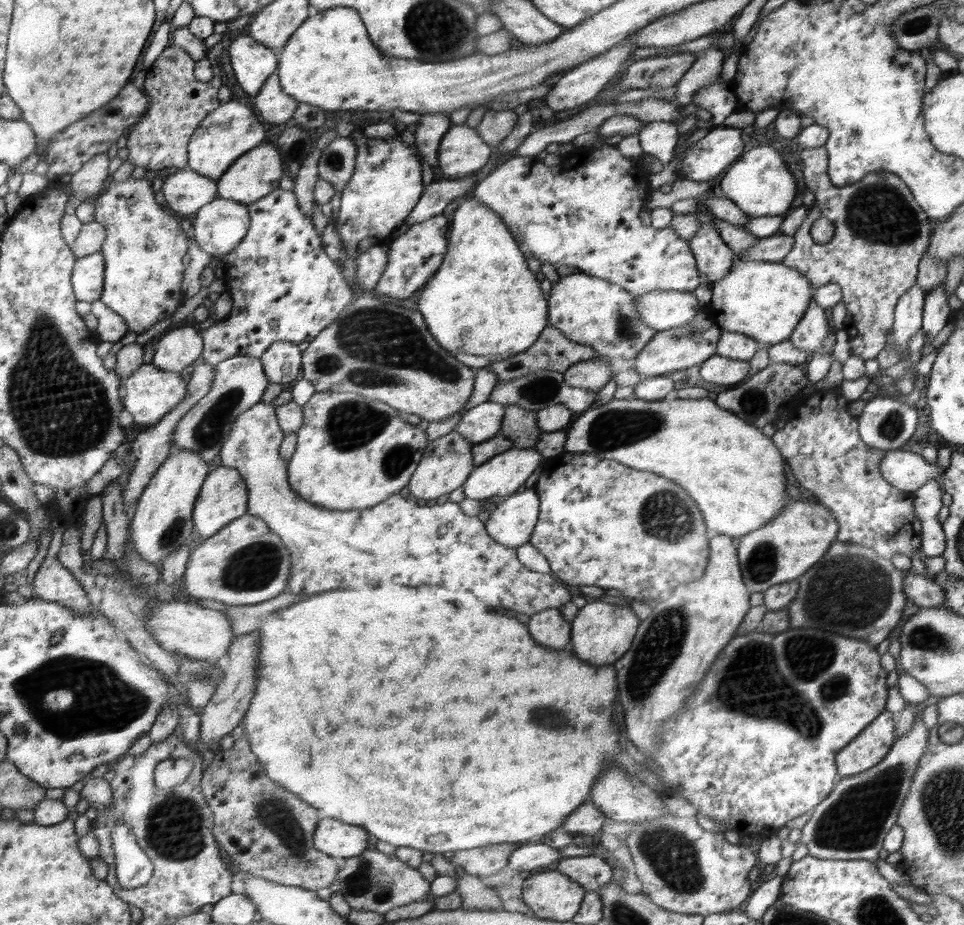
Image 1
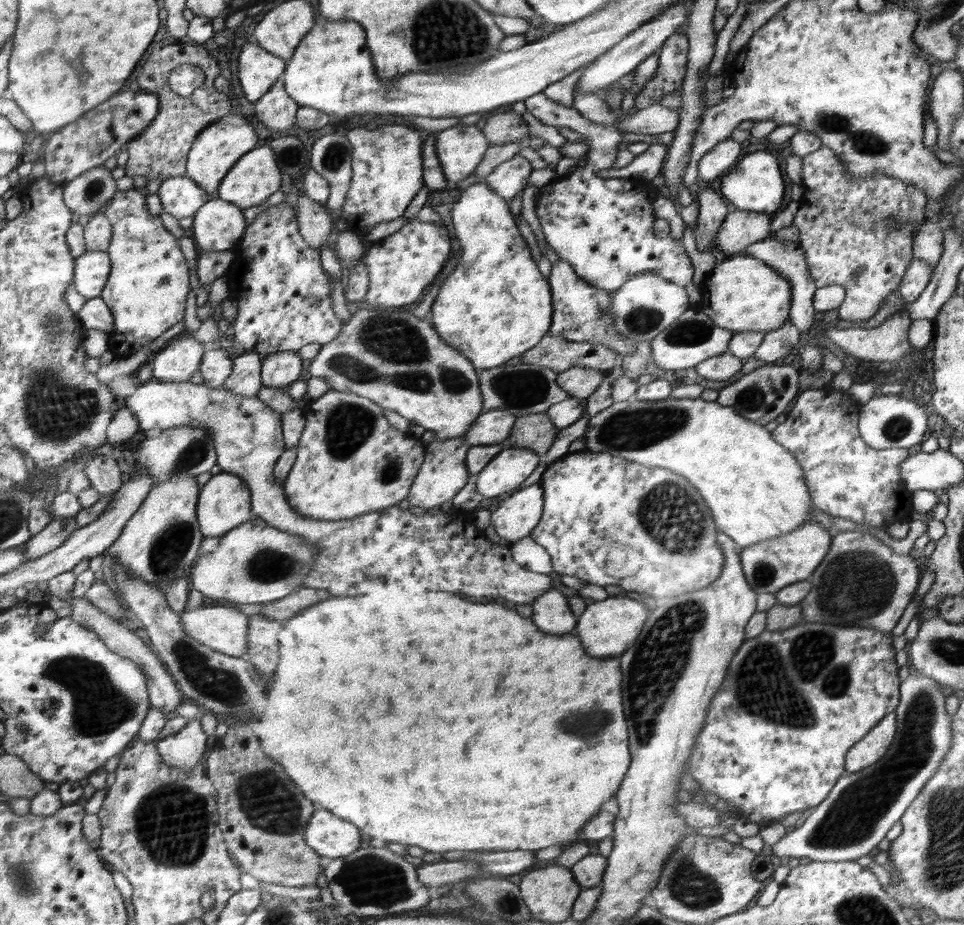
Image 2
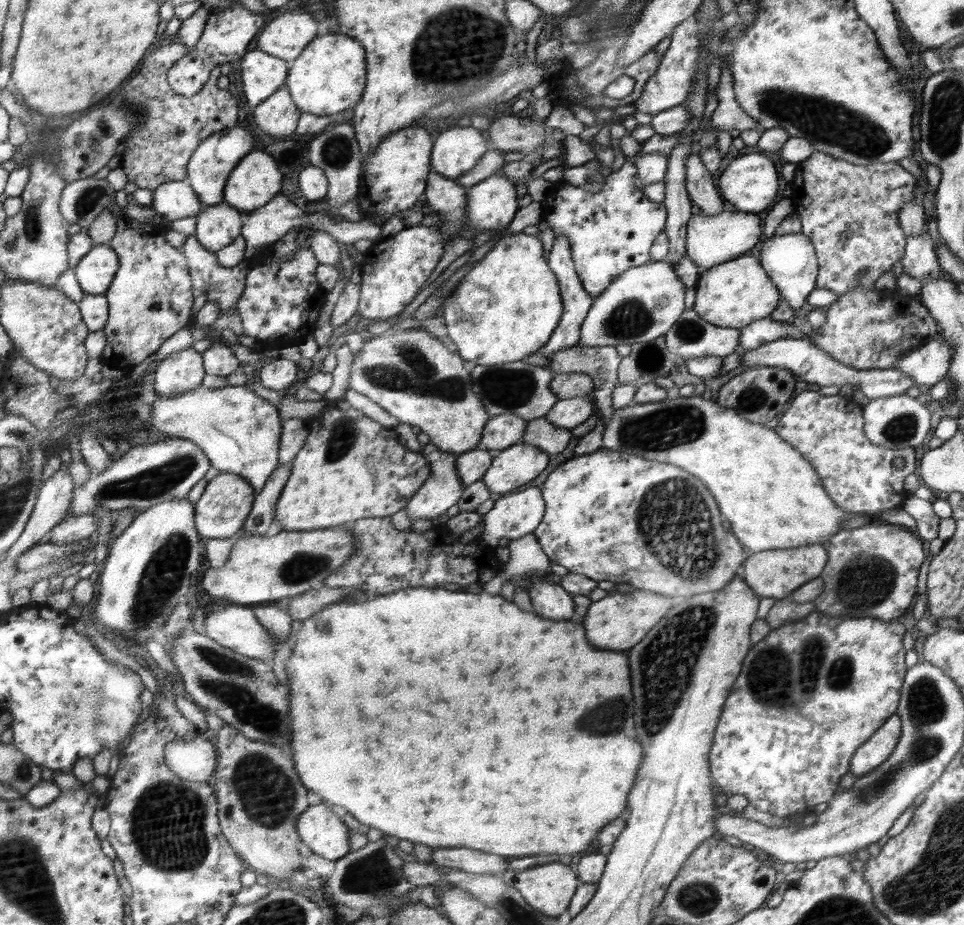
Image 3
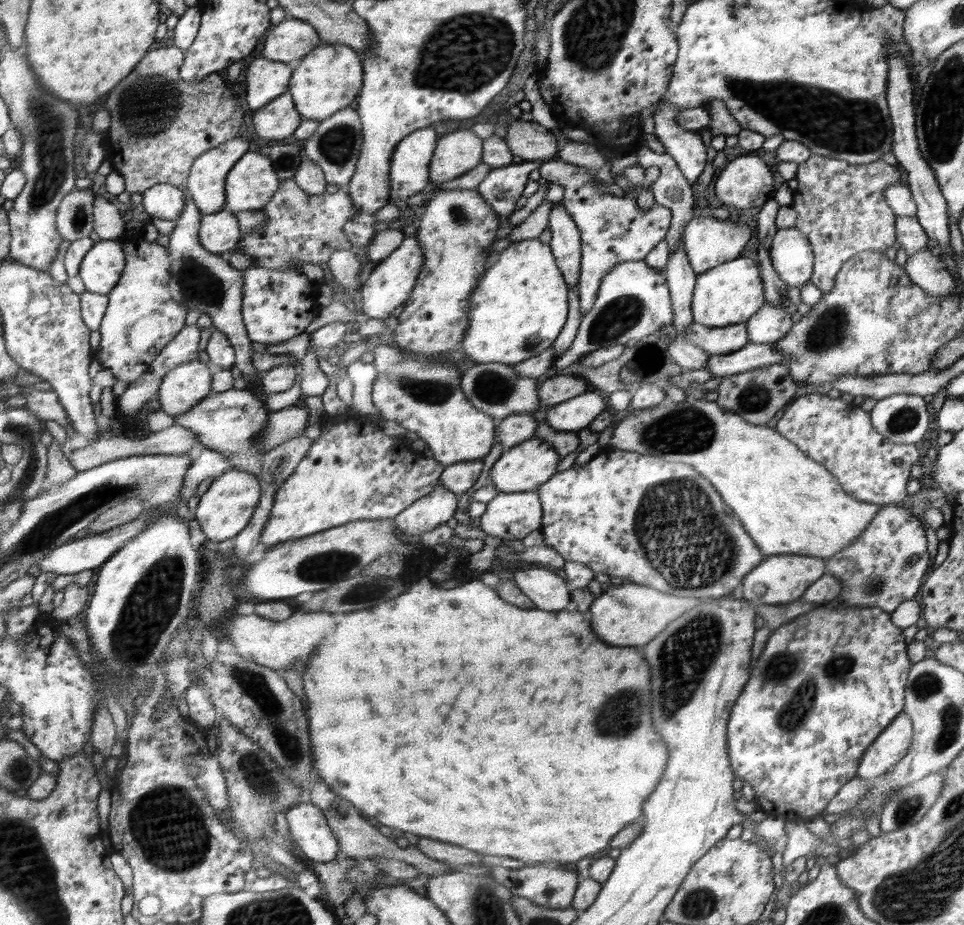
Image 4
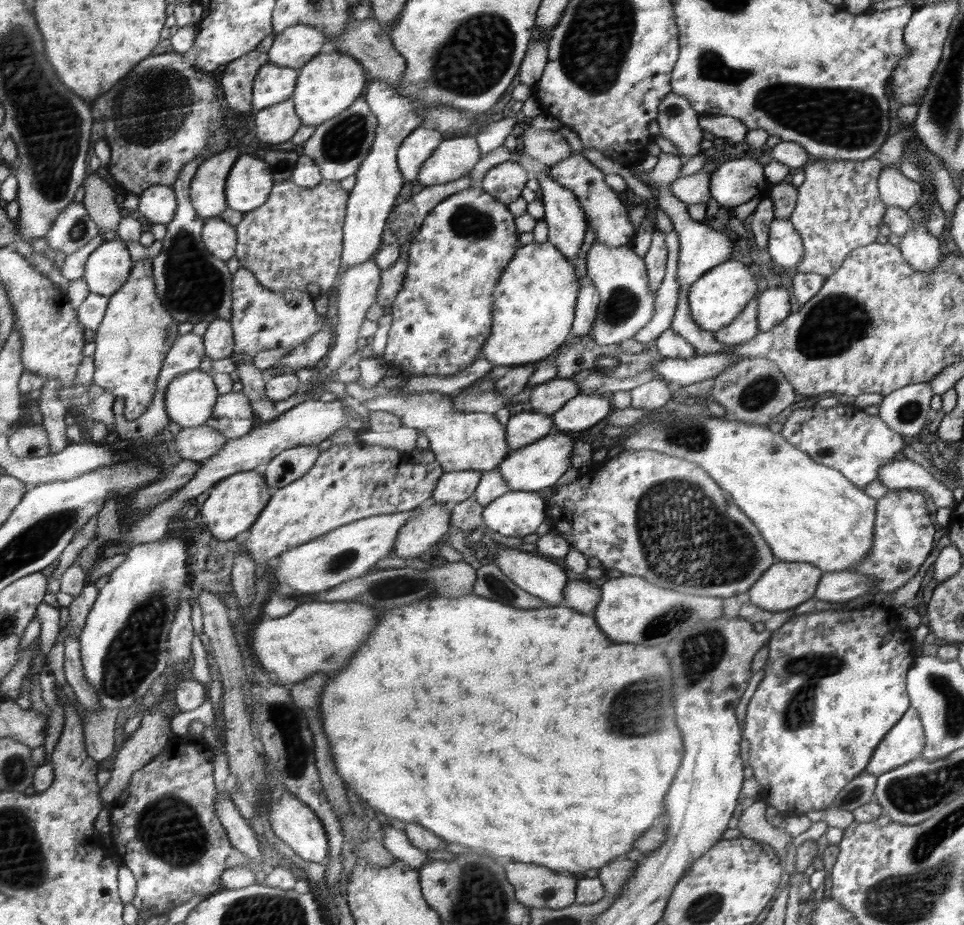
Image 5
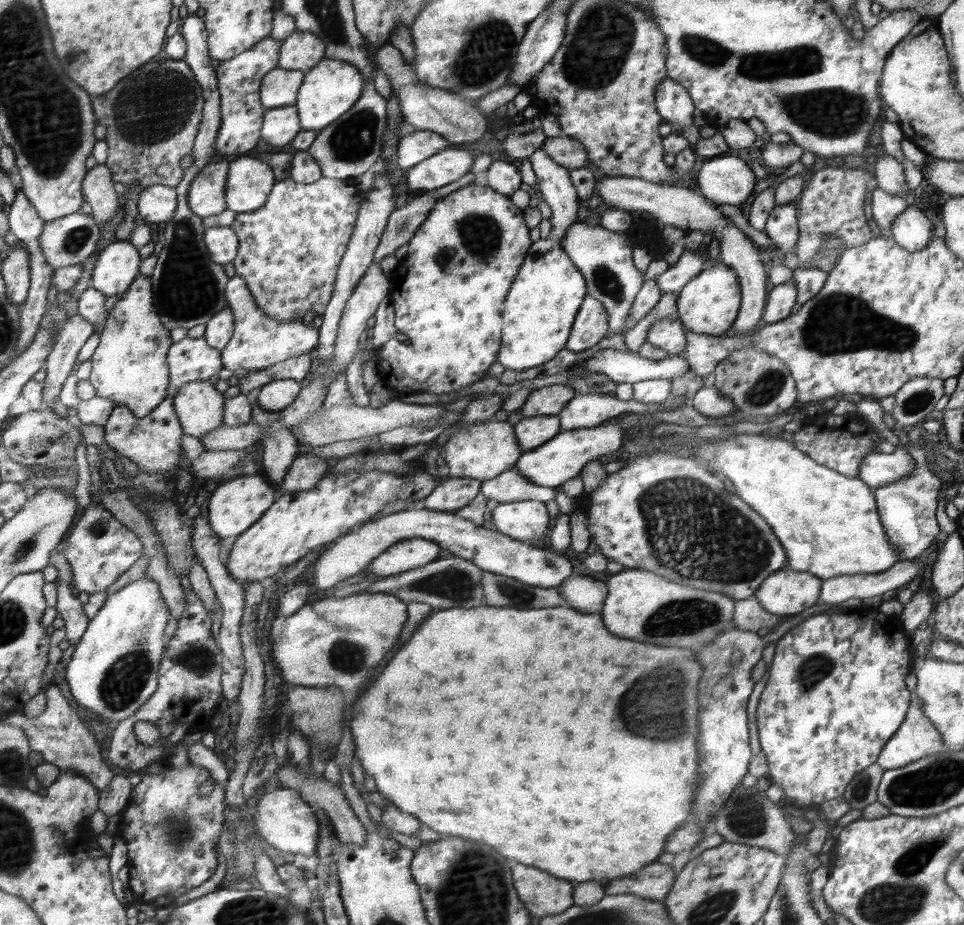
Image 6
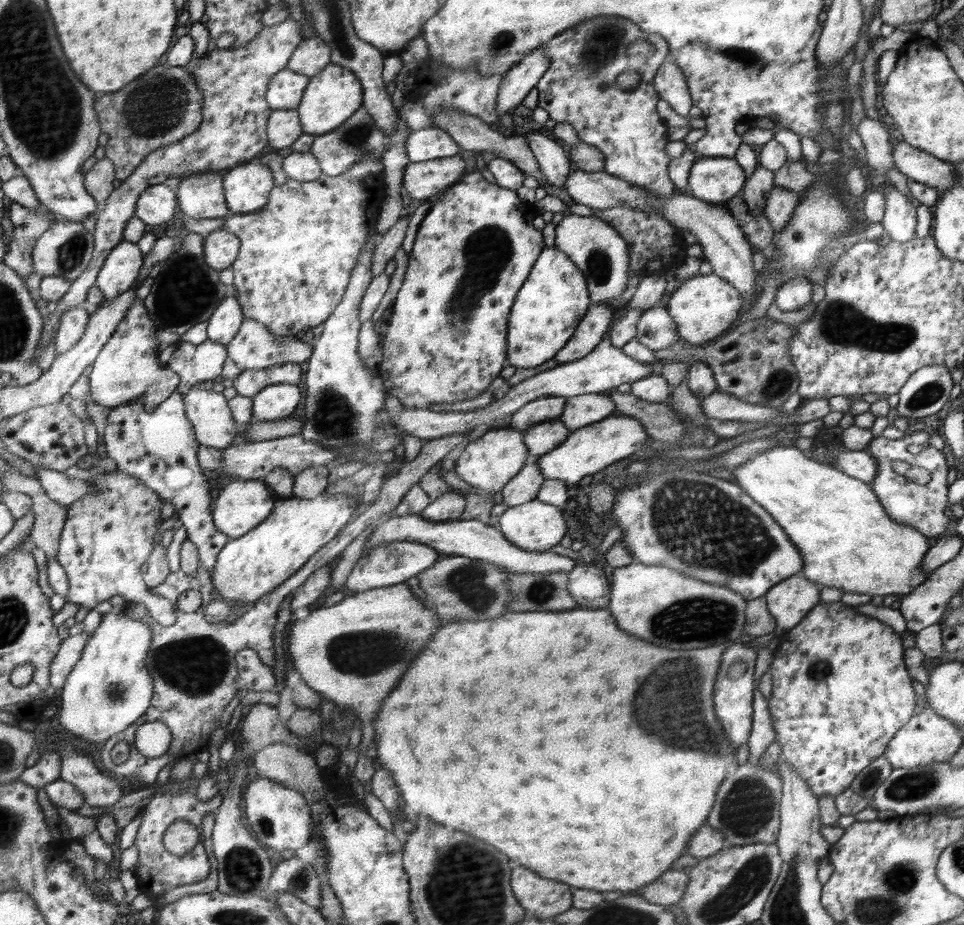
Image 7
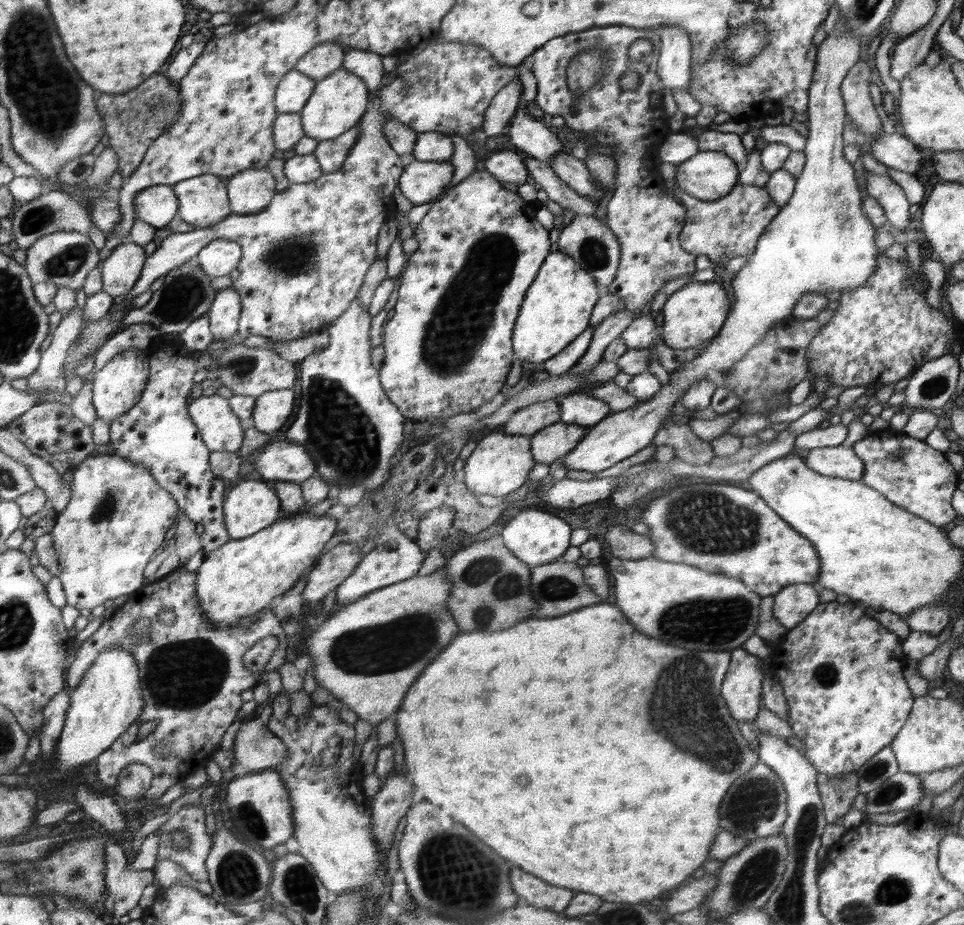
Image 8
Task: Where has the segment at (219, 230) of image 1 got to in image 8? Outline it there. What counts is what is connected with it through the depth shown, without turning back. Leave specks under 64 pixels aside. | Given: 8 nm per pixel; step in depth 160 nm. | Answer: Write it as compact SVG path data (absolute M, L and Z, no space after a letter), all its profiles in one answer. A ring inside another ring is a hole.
M218 238L199 254L202 268L213 278L235 275L240 264L240 242Z

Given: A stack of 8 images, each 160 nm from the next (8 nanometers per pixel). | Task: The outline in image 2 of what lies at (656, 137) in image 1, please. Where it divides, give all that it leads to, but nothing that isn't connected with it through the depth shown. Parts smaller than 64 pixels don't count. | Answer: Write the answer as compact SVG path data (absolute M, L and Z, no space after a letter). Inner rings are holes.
M664 144L650 145L650 148L635 156L633 161L622 168L616 170L600 170L596 174L603 178L641 178L642 181L651 182L658 174L661 174L660 168L667 158L669 147Z

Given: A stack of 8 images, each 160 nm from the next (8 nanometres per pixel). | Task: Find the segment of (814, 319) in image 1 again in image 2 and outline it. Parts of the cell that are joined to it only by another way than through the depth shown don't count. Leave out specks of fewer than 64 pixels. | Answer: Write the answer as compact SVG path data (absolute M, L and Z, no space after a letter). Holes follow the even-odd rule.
M774 237L766 238L747 246L745 250L742 250L741 254L754 256L754 258L758 258L758 260L763 260L772 270L775 270L788 280L788 283L792 285L789 319L794 323L794 326L800 333L808 332L810 325L812 325L814 314L816 313L813 307L813 298L817 289L816 286L814 286L814 279L809 273L806 264L805 252L799 245L798 240L788 242L779 241Z

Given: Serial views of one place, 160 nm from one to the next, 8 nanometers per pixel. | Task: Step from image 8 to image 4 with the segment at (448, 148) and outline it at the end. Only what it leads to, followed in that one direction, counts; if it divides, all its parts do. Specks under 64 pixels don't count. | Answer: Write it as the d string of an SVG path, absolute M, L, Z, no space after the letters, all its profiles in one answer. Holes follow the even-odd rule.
M426 127L410 133L396 146L391 158L390 202L406 202L428 184L428 164L435 157L436 140L436 132Z

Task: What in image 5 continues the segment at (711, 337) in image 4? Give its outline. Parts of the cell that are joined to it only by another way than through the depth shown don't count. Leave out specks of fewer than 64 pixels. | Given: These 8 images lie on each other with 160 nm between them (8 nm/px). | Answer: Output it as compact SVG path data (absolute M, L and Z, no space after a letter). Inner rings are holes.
M758 299L750 302L730 325L715 332L715 339L723 345L733 347L754 338L759 331L757 323L758 303Z

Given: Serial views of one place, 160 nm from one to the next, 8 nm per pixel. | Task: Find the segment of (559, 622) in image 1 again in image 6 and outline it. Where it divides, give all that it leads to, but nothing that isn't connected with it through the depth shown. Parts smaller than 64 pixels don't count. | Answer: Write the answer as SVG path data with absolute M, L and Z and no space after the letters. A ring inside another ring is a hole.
M420 505L368 521L360 528L354 528L335 541L320 546L322 555L312 563L314 586L324 590L338 582L342 584L357 580L380 554L391 549L392 545L412 538L439 542L447 555L467 559L483 571L506 575L530 586L558 587L572 574L572 564L566 558L558 556L554 550L534 547L529 542L523 543L501 532L476 526L457 512L446 513Z

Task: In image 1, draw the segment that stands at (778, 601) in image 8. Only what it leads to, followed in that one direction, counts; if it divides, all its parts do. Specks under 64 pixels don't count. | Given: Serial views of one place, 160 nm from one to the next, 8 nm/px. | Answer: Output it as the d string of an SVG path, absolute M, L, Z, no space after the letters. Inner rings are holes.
M802 494L799 500L794 500L788 496L787 505L784 506L782 513L776 516L772 521L768 522L767 525L762 526L762 529L754 530L752 533L748 533L743 537L737 539L737 552L738 556L738 565L741 570L742 580L744 584L748 587L748 590L753 592L764 592L768 590L769 586L779 585L782 582L794 581L796 578L802 577L804 573L807 572L808 569L816 566L826 555L827 551L831 549L832 544L838 539L839 534L839 522L836 520L835 516L832 515L832 512L828 511L828 507L824 507L822 502L818 502L818 499L815 497L815 502L809 498L803 498Z

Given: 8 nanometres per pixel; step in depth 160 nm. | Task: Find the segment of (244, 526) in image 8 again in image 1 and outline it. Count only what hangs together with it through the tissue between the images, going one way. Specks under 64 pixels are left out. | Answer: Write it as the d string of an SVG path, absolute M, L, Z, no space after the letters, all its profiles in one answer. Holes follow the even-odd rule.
M223 465L212 471L205 482L203 493L196 506L197 534L202 534L207 539L212 538L214 534L218 534L232 522L243 517L246 514L246 498L248 498L248 490L246 490L246 484L238 469Z

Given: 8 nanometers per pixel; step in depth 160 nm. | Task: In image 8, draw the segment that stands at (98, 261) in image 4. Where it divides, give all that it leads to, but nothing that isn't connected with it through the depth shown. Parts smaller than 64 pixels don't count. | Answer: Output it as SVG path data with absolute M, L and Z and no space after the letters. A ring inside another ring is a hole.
M131 241L119 246L104 265L104 291L112 297L127 296L143 277L149 256L145 246Z

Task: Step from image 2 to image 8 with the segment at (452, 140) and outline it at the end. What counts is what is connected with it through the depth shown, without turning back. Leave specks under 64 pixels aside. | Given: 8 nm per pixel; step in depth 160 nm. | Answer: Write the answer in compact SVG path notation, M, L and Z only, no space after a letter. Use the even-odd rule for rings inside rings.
M414 162L408 164L404 178L400 178L399 187L402 196L414 205L426 204L434 200L444 186L453 180L455 165L450 162Z

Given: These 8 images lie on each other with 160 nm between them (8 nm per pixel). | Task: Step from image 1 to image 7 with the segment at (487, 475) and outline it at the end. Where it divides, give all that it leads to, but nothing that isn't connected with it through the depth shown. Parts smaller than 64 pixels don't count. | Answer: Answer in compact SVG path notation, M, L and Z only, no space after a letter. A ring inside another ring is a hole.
M613 415L602 422L588 425L586 428L572 431L571 436L556 449L543 454L536 464L546 479L562 481L566 485L580 482L584 476L604 470L618 458L626 458L632 452L638 452L646 440L646 432L639 419L628 415Z

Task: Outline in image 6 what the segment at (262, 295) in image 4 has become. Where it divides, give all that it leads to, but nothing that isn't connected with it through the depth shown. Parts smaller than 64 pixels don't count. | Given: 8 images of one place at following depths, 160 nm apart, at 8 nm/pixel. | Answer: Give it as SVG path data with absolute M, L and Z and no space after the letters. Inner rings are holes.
M236 274L230 279L227 298L229 306L234 309L237 327L230 344L223 350L225 368L232 371L240 368L257 371L267 369L278 362L308 354L319 344L320 330L312 326L312 321L306 322L299 314L296 317L281 320L268 315L260 308L242 275Z

